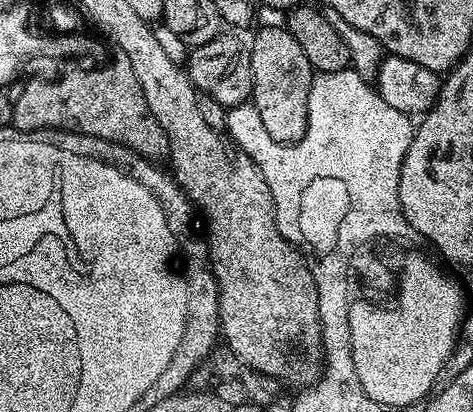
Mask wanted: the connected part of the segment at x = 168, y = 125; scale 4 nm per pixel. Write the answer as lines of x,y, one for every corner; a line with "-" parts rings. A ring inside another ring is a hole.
129,40
125,46
141,48
133,50
133,56
127,52
127,62
131,64
137,82
143,88
151,116
155,116
159,128
163,128
169,141
167,162
173,165
172,175
199,211
200,217
201,214
205,217
204,233
207,235
209,265
213,267
219,296
219,334
223,342
229,345
226,346
228,353
234,354
244,366
257,374
273,378
286,387
304,388
313,385
320,378
325,364
319,324
319,296
305,255
279,232
271,188
267,188
263,172
259,172
259,168
237,147
236,142
203,120
197,103
197,87
183,69
182,63
169,59
167,52
163,52
159,40

